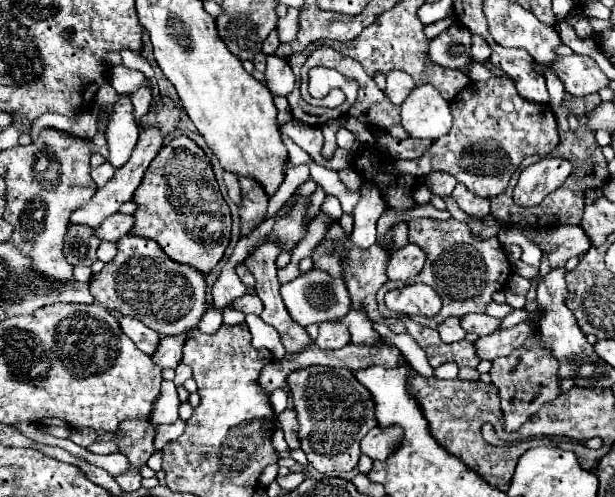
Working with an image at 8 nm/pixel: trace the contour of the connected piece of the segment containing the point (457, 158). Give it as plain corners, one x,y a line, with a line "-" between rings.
492,78
486,82
470,82
458,96
450,102
452,106
452,116
454,116
454,126
452,130
434,140
430,150
418,158
418,160
390,160
384,170
386,172
400,172
400,174
410,174
410,176
428,176
434,170
444,170
456,176
458,182
462,182
470,192
482,198
494,198
502,194
514,174
514,170
520,166
526,154
550,154
558,146
558,124
556,116
550,110
548,104
538,104
524,100
516,88
514,82
508,78

